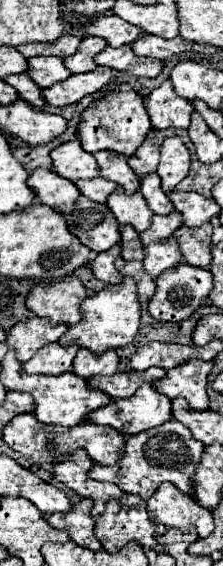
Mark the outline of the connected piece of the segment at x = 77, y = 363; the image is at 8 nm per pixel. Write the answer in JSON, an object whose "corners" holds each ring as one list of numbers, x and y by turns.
{"corners":[[79,349,73,361,73,373,91,379,93,375,115,375,119,371,119,357,115,351,105,351,105,355,95,355,87,349]]}

